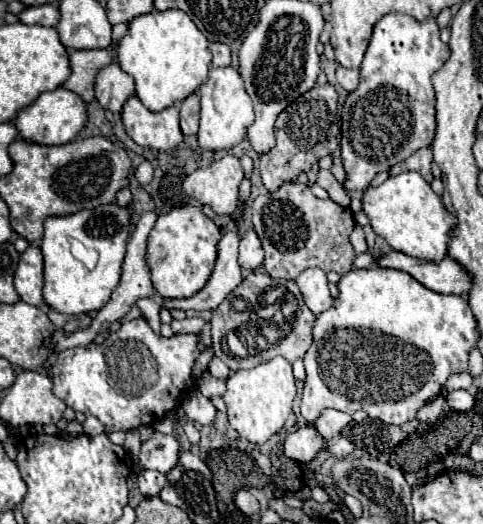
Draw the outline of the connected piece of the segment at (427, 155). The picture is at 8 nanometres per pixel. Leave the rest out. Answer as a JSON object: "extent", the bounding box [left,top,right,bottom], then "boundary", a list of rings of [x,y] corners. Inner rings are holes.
{"extent":[389,148,433,182],"boundary":[[[421,148],[419,152],[411,154],[407,160],[403,160],[401,164],[395,164],[389,172],[391,176],[397,176],[401,172],[407,172],[407,170],[413,170],[413,172],[419,172],[427,182],[433,180],[431,176],[431,162],[433,162],[433,154],[431,154],[431,148]]]}

